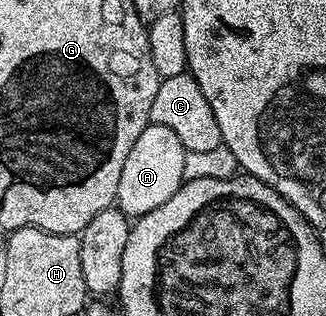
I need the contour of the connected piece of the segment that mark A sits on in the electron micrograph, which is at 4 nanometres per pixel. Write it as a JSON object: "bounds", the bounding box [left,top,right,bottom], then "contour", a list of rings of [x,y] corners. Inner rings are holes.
{"bounds":[117,122,185,217],"contour":[[[150,122],[146,129],[133,141],[133,149],[129,149],[129,157],[121,168],[121,185],[117,185],[117,205],[129,217],[138,217],[157,209],[157,205],[165,205],[173,193],[184,183],[185,153],[181,140],[173,129],[165,129],[165,125]]]}

